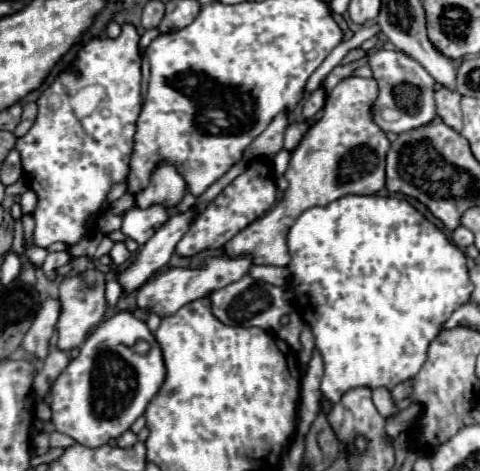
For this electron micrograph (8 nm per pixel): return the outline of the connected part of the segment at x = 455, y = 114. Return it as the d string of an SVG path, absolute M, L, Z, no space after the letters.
M443 90L443 92L435 92L435 102L437 102L437 116L451 126L453 130L461 132L461 94L459 92L451 92L451 90Z

